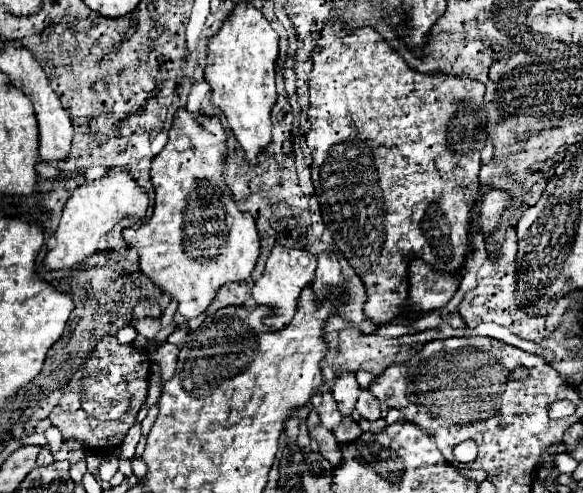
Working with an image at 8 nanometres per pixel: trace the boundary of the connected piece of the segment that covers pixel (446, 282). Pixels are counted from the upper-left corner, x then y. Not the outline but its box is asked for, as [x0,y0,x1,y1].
[407,259,465,319]

